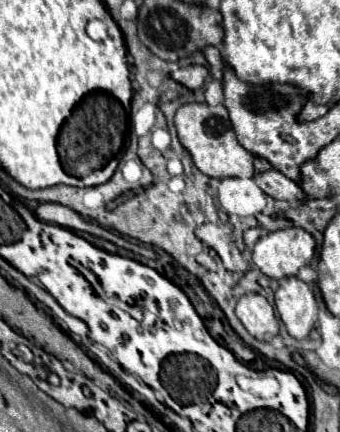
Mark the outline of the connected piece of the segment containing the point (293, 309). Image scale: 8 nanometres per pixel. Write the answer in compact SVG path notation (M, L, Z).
M295 276L279 284L279 290L275 292L275 308L289 336L295 340L305 340L317 322L315 296L311 288Z

